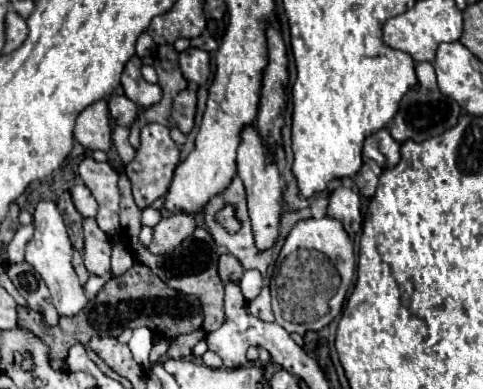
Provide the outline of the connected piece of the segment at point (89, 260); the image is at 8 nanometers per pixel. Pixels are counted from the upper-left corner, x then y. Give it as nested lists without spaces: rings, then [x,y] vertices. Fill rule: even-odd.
[[[94,218],[84,220],[84,264],[90,274],[108,278],[110,276],[110,238],[98,228]]]

